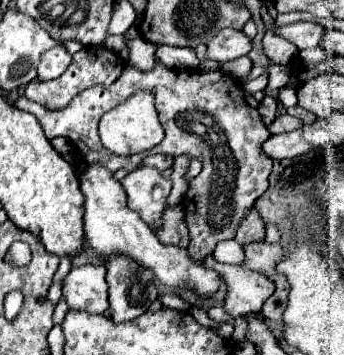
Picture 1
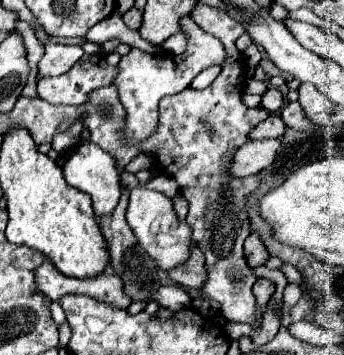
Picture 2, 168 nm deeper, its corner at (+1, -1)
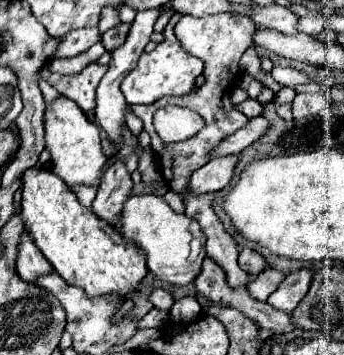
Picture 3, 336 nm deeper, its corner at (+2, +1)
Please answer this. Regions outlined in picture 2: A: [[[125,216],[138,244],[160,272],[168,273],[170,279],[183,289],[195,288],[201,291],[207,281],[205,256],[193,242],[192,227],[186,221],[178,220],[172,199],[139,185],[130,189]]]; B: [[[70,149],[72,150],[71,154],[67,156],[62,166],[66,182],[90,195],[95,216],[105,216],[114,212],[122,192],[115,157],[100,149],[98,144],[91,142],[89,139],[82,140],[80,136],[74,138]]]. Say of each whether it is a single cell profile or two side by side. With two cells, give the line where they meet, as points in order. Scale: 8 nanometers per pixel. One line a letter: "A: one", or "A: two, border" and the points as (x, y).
A: two, border (194, 245), (190, 249), (190, 254), (186, 261), (175, 267), (168, 274)
B: one

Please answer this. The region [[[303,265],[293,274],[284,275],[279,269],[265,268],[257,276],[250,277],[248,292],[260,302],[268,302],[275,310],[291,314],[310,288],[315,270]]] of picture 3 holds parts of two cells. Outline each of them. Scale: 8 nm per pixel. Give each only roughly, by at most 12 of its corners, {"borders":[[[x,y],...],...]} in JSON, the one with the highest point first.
{"borders":[[[303,265],[267,298],[275,310],[291,314],[307,294],[315,270]],[[265,268],[250,277],[248,292],[264,302],[284,279],[279,269]]]}

